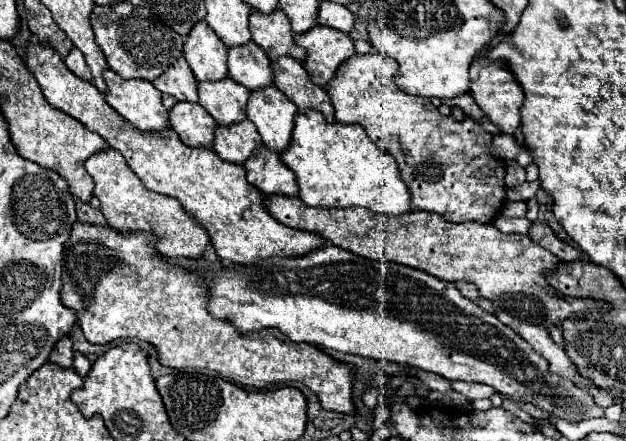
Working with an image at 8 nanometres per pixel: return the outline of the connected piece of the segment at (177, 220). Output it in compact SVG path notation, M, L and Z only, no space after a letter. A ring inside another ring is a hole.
M105 149L101 153L91 155L85 161L87 173L95 181L95 197L101 201L101 211L107 219L107 223L117 229L119 233L129 233L129 231L149 231L159 237L157 251L165 257L201 257L207 247L211 247L209 235L199 225L197 219L187 215L183 211L181 203L175 197L161 195L155 191L149 191L143 187L141 179L131 171L123 155L115 149Z

